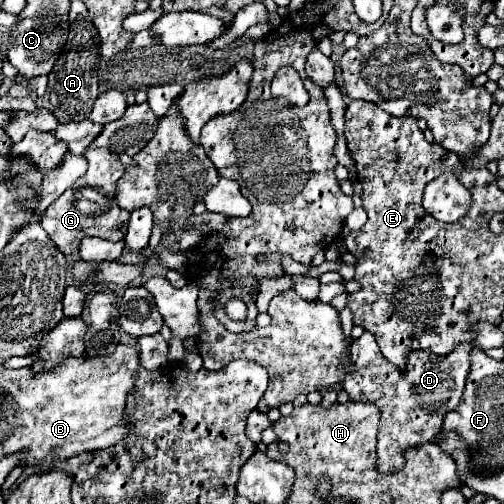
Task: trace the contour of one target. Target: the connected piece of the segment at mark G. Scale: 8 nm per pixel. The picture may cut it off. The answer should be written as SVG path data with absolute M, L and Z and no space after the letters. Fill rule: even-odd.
M103 148L87 150L83 156L87 158L87 164L89 164L87 174L79 178L65 194L61 194L59 200L45 210L45 216L41 220L41 226L45 228L45 232L65 256L75 256L85 236L97 236L103 240L119 242L127 234L129 212L119 208L119 204L115 204L115 184L123 176L125 166L121 164L115 152L103 150ZM91 198L93 198L93 204L89 202Z

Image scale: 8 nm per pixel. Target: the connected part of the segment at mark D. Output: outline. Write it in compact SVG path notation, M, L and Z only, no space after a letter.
M371 332L351 344L351 360L355 362L355 372L347 374L343 388L349 400L373 402L381 412L381 426L377 432L377 454L379 472L395 472L403 468L403 452L407 448L425 444L443 426L445 414L455 410L461 392L465 388L465 378L469 374L469 344L461 344L449 356L433 356L429 352L411 352L407 370L401 372L393 366L381 352Z

